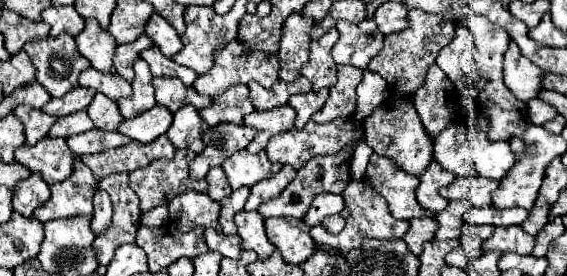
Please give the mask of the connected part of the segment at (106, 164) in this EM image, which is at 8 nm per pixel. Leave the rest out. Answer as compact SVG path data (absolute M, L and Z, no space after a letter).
M163 135L151 143L139 143L131 139L123 147L95 153L95 155L83 155L81 159L93 171L95 179L101 181L103 177L107 177L107 173L131 173L135 169L147 167L151 161L159 157L169 159L173 157L173 153L175 153L175 147Z

